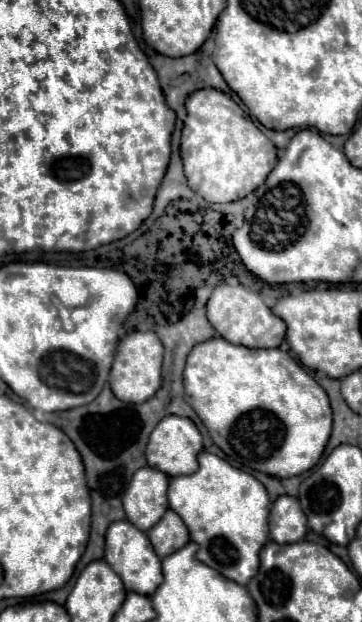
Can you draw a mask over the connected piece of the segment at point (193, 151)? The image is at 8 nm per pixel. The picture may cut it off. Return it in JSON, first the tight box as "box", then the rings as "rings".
{"box":[181,89,277,203],"rings":[[[199,89],[187,99],[187,119],[181,135],[181,159],[187,175],[189,187],[203,199],[211,203],[231,203],[243,199],[261,187],[277,163],[275,145],[255,127],[255,123],[243,117],[241,107],[223,91],[217,89]]]}

